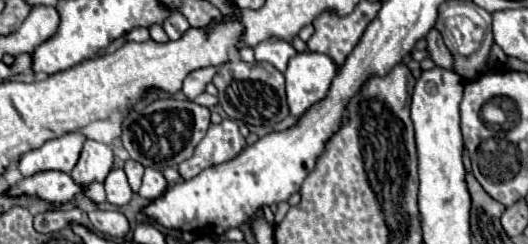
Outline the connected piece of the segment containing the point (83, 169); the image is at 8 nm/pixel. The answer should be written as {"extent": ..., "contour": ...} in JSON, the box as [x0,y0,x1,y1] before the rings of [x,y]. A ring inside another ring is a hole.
{"extent":[71,139,113,185],"contour":[[[87,139],[75,169],[71,171],[71,177],[81,185],[89,185],[91,181],[103,181],[105,175],[111,171],[111,167],[113,167],[113,149],[105,143]]]}

